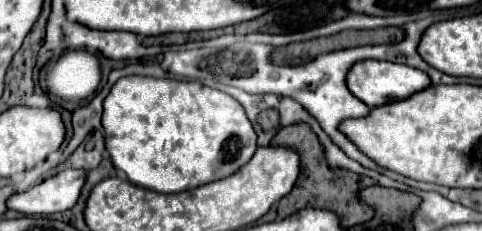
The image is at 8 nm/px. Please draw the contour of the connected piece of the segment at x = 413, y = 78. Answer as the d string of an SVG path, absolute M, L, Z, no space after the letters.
M359 61L355 63L349 71L347 71L347 87L349 91L353 91L353 95L357 99L361 99L365 105L369 107L377 107L381 103L387 101L395 101L395 99L405 99L425 87L431 85L431 79L427 77L427 73L409 67L409 65L399 65L399 63L391 63L391 61Z

